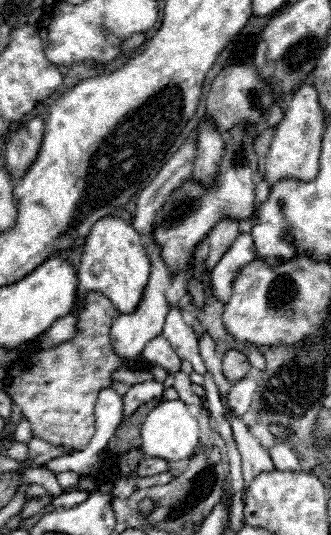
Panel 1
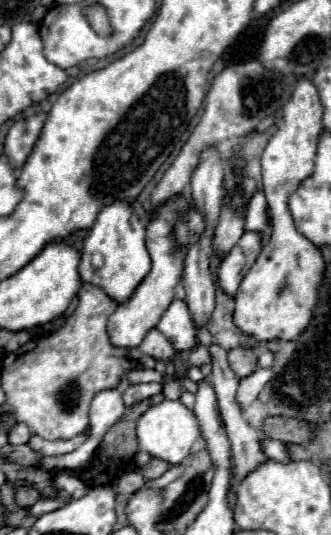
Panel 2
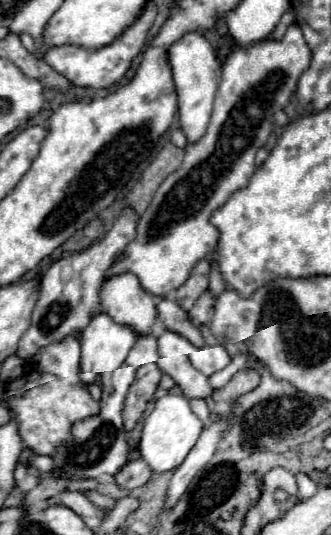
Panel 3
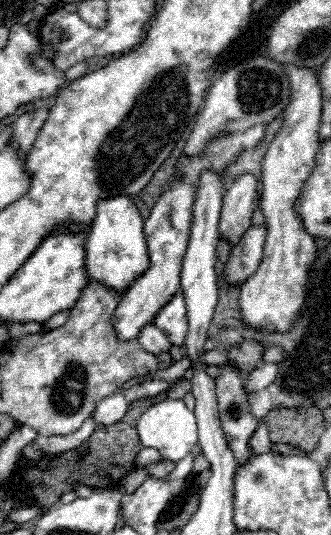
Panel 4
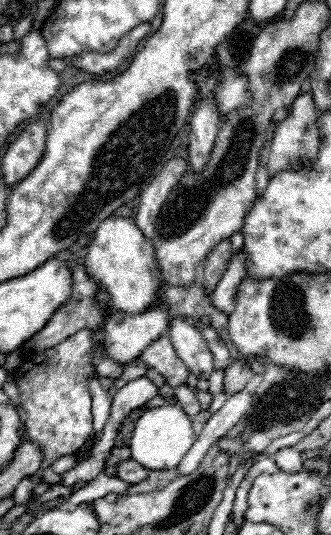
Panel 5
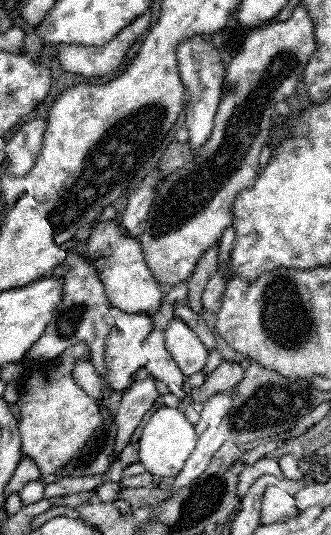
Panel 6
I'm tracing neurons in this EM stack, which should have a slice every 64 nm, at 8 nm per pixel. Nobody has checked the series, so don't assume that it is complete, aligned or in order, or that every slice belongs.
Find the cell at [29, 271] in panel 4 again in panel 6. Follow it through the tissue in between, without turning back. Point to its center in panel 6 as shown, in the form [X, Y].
[4, 332]

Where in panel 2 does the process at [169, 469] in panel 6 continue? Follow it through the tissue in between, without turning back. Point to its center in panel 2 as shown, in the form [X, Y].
[167, 431]

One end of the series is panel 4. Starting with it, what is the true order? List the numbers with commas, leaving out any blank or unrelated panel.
4, 2, 1, 5, 6, 3

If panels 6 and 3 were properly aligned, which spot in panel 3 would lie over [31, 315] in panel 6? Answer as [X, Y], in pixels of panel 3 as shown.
[17, 309]

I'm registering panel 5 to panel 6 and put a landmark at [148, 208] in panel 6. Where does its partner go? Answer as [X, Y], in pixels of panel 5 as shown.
[154, 214]

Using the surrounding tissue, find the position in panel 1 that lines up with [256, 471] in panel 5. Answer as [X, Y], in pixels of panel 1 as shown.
[260, 472]

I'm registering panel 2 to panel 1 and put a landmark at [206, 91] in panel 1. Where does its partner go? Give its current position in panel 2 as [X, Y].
[206, 89]

